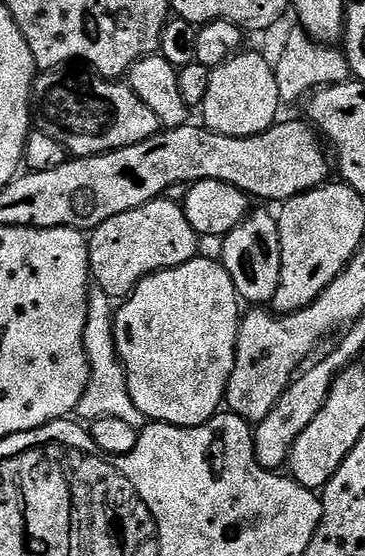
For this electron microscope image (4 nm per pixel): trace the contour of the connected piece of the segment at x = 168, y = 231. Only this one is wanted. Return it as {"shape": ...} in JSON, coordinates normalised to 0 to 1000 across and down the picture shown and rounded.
{"shape":[[[441,354],[268,405],[241,430],[241,478],[260,514],[329,541],[359,531],[405,495],[463,487],[540,464],[540,448],[542,424],[521,397],[510,397],[501,371]]]}

